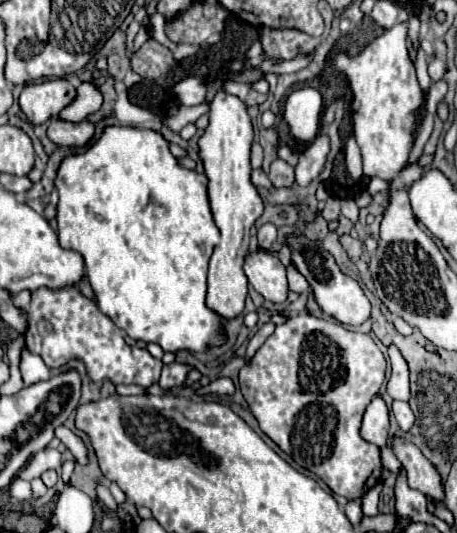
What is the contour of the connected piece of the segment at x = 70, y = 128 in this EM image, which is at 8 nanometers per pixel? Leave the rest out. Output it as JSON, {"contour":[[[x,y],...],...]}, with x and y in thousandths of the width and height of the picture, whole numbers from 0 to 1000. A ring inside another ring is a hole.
{"contour":[[[112,223],[107,231],[107,261],[133,276],[186,276],[208,253],[208,231],[147,231],[133,223]]]}

